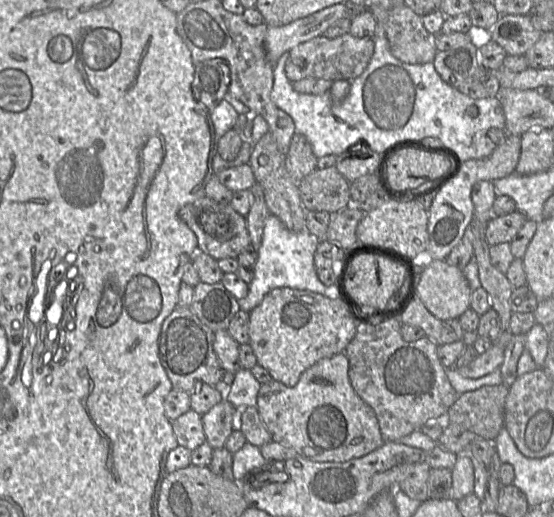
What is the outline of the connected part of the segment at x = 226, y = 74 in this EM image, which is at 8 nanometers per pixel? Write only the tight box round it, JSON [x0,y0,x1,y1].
[191,58,231,112]

